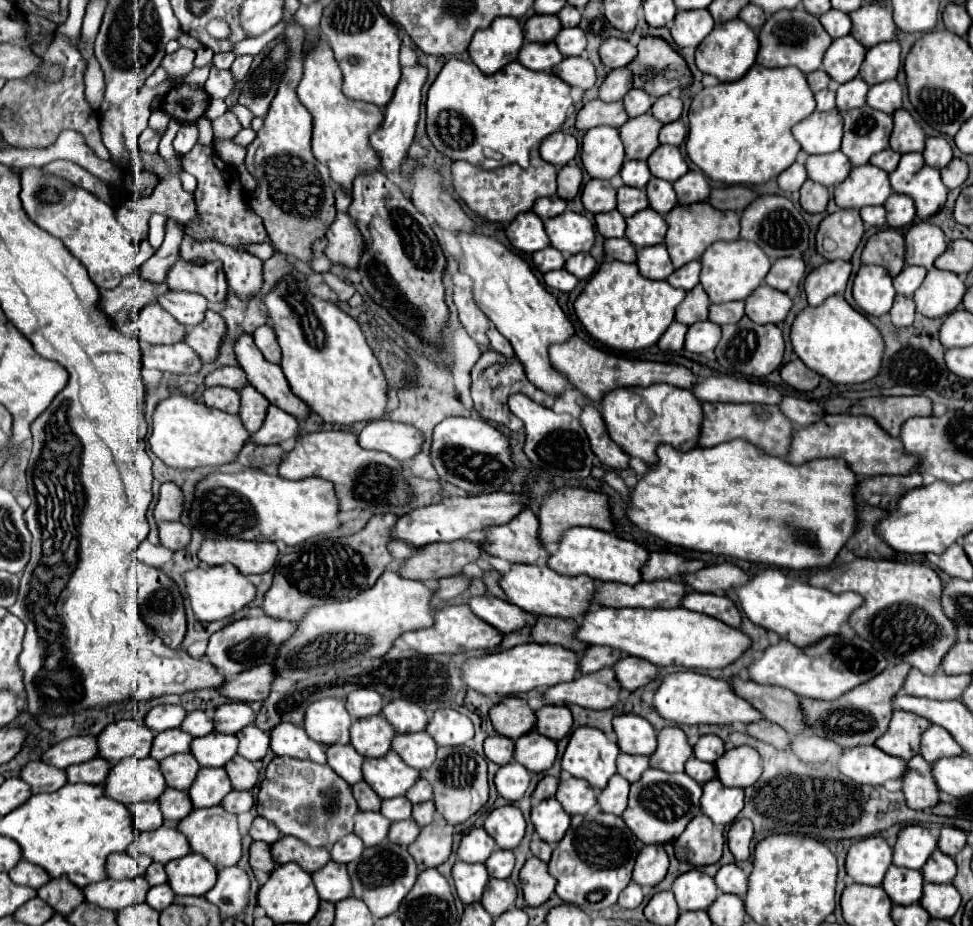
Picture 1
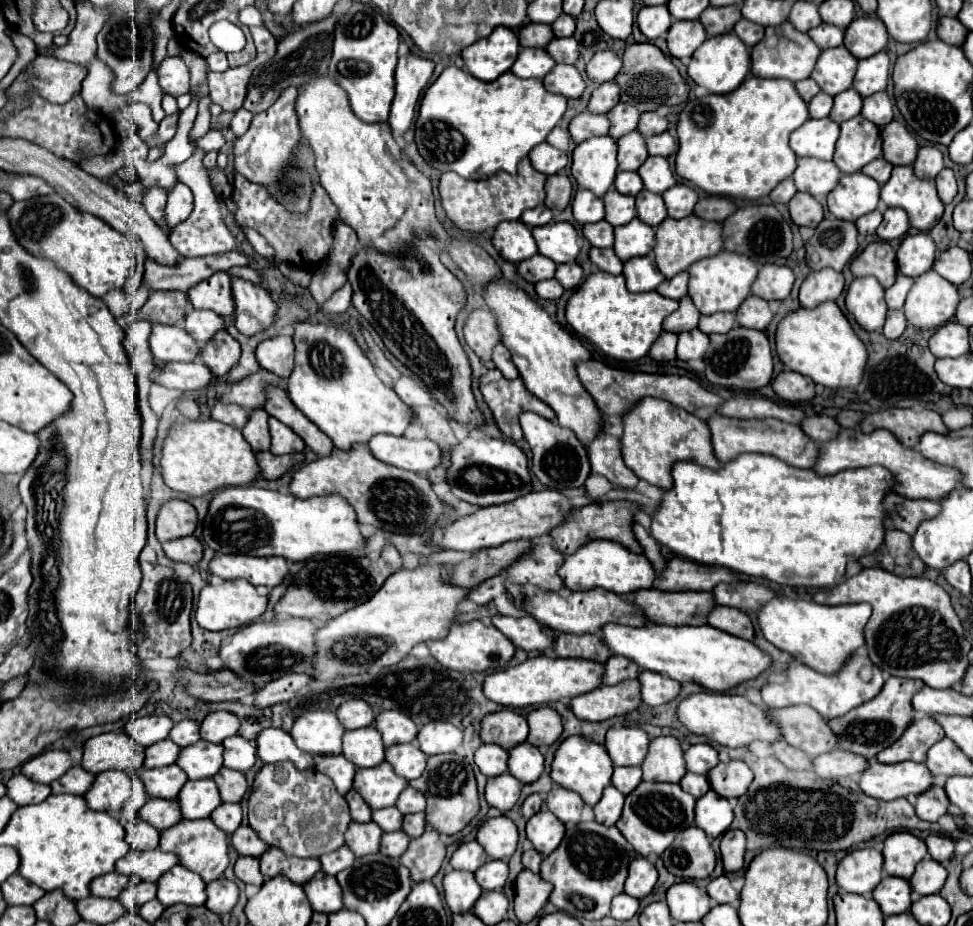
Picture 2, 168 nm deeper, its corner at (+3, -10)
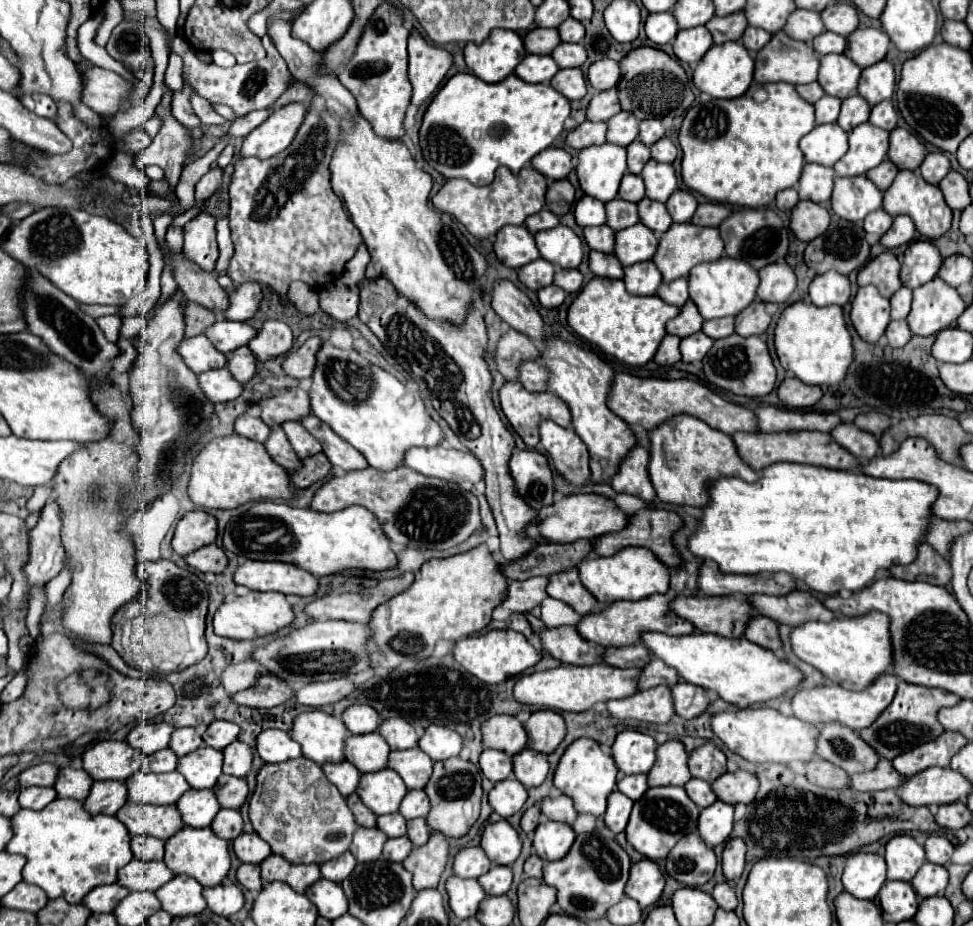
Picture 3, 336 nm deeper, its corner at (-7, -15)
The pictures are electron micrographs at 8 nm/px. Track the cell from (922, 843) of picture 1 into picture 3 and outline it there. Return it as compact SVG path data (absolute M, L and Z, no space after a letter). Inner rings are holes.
M894 835L886 845L888 879L910 881L918 869L926 863L924 847L920 847L910 835Z

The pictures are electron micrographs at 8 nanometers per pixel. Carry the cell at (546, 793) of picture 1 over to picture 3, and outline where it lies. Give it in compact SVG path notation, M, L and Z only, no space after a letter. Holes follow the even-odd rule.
M532 805L532 807L528 807L526 813L522 815L522 823L520 823L520 827L524 829L524 833L532 833L532 831L538 827L540 819L542 819L540 805Z

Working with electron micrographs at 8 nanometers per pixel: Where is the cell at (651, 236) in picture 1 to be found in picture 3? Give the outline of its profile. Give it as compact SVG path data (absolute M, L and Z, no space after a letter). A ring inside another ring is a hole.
M642 223L616 233L614 255L624 263L624 267L640 261L650 261L656 249L658 249L658 237Z

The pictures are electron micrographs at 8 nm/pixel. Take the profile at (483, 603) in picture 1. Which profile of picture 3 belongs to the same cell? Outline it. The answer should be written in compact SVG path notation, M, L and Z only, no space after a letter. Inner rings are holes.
M546 627L538 633L538 637L542 649L562 663L594 665L600 663L600 655L604 651L600 645L592 645L586 639L582 639L576 627Z

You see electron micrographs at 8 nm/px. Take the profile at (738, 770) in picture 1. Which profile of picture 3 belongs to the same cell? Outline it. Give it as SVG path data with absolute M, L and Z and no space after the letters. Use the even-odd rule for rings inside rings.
M748 771L724 773L712 783L712 791L724 803L750 803L758 793L758 777Z

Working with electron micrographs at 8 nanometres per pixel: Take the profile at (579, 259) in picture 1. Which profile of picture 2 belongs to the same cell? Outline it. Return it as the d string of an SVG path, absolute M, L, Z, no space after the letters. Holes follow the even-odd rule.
M558 264L556 266L556 274L554 278L566 288L566 290L572 290L572 288L578 288L578 284L582 282L582 268L578 264Z

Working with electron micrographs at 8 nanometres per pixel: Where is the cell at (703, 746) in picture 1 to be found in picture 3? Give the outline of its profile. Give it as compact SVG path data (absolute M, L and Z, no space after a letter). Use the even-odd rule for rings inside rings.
M704 743L702 747L698 747L690 753L688 767L690 767L692 777L712 783L722 773L726 773L726 755L712 743Z

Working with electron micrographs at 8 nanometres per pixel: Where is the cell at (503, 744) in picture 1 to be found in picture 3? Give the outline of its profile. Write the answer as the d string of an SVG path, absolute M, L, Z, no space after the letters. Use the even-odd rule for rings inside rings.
M484 749L482 755L480 755L480 769L492 783L514 777L514 773L512 773L512 757L506 755L504 751Z

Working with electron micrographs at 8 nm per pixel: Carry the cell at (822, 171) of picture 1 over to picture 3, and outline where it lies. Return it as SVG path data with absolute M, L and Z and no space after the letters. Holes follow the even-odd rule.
M806 163L798 183L800 199L810 199L814 203L826 203L832 197L834 187L834 169L820 163Z

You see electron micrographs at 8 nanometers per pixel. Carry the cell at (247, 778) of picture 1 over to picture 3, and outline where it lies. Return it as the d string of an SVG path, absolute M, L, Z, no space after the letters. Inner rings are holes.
M220 775L214 791L220 805L228 809L240 809L248 797L246 781L238 777L230 777L230 775Z

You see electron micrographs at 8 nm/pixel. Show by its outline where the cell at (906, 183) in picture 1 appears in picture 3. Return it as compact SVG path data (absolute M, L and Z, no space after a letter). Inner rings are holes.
M900 171L896 175L892 187L886 189L886 193L884 193L884 209L892 217L910 215L916 225L916 231L928 239L936 239L936 237L944 235L952 223L952 209L946 205L940 187L926 183L922 179L922 175L918 175L916 171Z

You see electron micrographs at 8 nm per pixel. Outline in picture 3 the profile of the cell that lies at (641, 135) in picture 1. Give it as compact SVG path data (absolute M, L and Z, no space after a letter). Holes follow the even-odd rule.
M636 139L626 147L626 151L628 151L628 171L630 173L640 173L642 167L650 159L650 149L642 141Z

